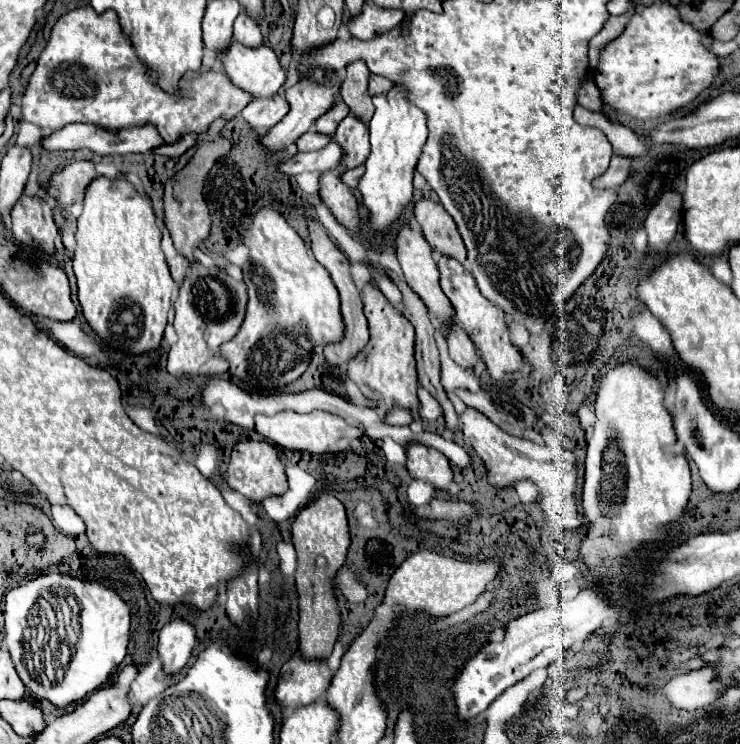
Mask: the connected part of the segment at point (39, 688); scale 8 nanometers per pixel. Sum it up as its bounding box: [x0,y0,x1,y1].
[4,573,130,707]

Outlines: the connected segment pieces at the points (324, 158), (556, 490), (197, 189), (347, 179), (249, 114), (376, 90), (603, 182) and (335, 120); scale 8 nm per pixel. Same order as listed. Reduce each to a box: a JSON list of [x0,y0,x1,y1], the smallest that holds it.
[[280,139,344,175],[462,407,582,529],[164,137,232,263],[340,165,364,189],[242,95,288,129],[368,75,394,95],[594,157,632,189],[314,101,350,135]]

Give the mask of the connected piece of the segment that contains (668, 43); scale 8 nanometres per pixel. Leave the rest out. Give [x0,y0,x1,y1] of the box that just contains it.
[594,3,718,121]

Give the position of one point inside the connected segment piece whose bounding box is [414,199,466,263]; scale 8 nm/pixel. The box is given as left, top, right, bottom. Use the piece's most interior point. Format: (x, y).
(438, 227)

